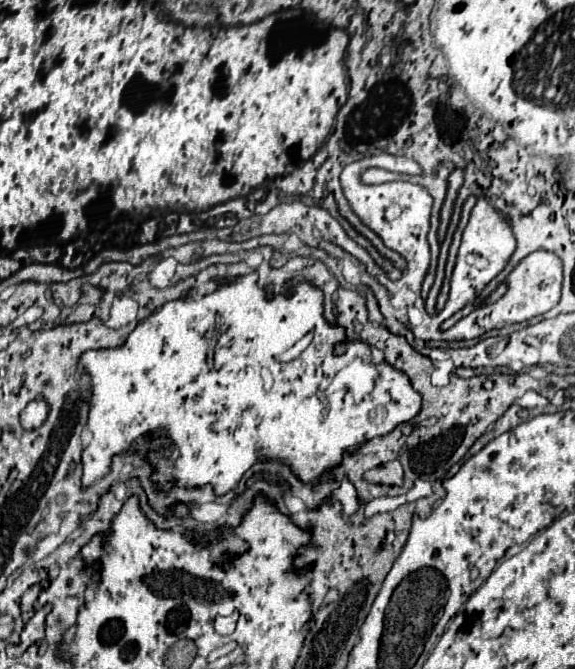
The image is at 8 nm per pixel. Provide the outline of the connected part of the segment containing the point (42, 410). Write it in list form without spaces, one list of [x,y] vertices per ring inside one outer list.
[[[36,399],[36,401],[30,401],[26,405],[26,409],[20,413],[20,423],[24,429],[36,429],[44,423],[48,415],[48,407],[46,407],[46,401],[42,399]]]

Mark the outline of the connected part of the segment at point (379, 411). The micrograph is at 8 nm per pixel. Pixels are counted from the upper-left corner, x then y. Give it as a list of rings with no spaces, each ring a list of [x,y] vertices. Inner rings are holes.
[[[250,273],[250,275],[244,275],[240,279],[236,279],[234,283],[228,283],[228,285],[222,285],[218,287],[214,293],[210,295],[204,295],[204,297],[188,297],[186,301],[170,301],[166,303],[164,307],[158,309],[158,313],[150,315],[146,321],[138,323],[138,327],[132,331],[132,335],[128,337],[126,345],[118,347],[118,349],[106,349],[106,351],[86,351],[82,355],[82,361],[84,361],[84,367],[86,371],[90,373],[92,377],[92,409],[90,409],[90,415],[88,415],[88,429],[92,431],[92,443],[86,445],[84,453],[82,453],[82,463],[84,463],[84,475],[82,475],[82,485],[88,487],[92,485],[94,481],[102,479],[108,471],[110,471],[110,459],[116,455],[116,453],[122,453],[122,451],[128,451],[132,441],[146,433],[146,431],[152,431],[152,433],[166,433],[174,439],[176,443],[176,449],[180,451],[180,459],[176,463],[172,461],[164,461],[158,453],[150,453],[148,459],[156,465],[156,473],[152,475],[154,481],[158,481],[160,485],[166,485],[172,477],[178,479],[180,485],[204,485],[204,483],[212,483],[214,485],[214,491],[218,495],[230,491],[236,487],[236,483],[240,481],[240,477],[258,461],[258,459],[282,459],[286,465],[292,467],[292,471],[302,479],[302,481],[318,481],[318,475],[322,471],[326,471],[328,467],[334,467],[342,461],[342,453],[344,451],[354,451],[360,443],[372,439],[372,437],[380,437],[380,435],[386,435],[390,433],[396,425],[400,423],[406,423],[410,419],[416,417],[416,413],[420,411],[420,403],[422,403],[422,397],[412,389],[408,377],[400,371],[396,371],[394,367],[388,365],[385,361],[382,361],[378,365],[372,364],[367,361],[371,358],[371,349],[368,345],[364,345],[362,341],[356,341],[356,343],[348,343],[346,341],[346,335],[342,331],[342,327],[338,325],[328,325],[324,319],[322,319],[322,293],[318,287],[314,287],[312,283],[306,283],[306,281],[298,281],[294,283],[294,295],[292,297],[284,297],[284,295],[278,295],[274,299],[266,299],[264,297],[264,291],[256,285],[256,279],[258,275],[256,273]],[[306,333],[314,333],[314,339],[312,343],[304,349],[304,353],[294,359],[294,361],[288,361],[288,363],[280,363],[276,361],[276,355],[282,353],[282,349],[290,349],[296,341],[300,341],[300,337],[304,337]],[[338,343],[346,343],[346,353],[342,355],[334,355],[334,347]],[[342,367],[351,368],[346,369],[346,377],[350,376],[351,383],[358,383],[358,389],[364,389],[364,398],[360,400],[360,403],[356,403],[353,398],[353,394],[347,390],[340,390],[332,393],[327,401],[326,399],[320,399],[318,393],[326,391],[328,385],[332,383],[332,379],[336,377],[336,373],[342,369]]]

